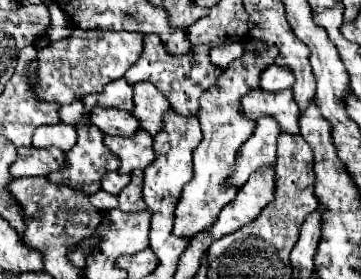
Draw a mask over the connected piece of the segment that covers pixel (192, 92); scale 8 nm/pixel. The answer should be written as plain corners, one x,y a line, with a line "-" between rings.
148,33
148,35
144,35
142,55
126,71
124,77
128,79
130,85
140,83
140,81
154,83
154,87
158,87
158,91
170,101
170,107
174,111
178,111
178,115
198,115
198,99
202,97
202,91
206,91
206,87
212,87
214,79
218,79
218,75
220,75
220,69
210,63
208,51
210,51
210,47
198,45
198,47
192,47
192,51
188,55
174,59
172,55
166,53
158,35

